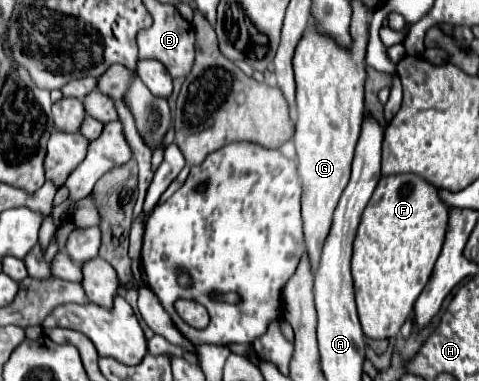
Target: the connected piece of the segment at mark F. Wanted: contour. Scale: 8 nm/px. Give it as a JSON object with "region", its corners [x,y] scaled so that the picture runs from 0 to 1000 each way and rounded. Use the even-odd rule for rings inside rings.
{"region":[[[814,459],[797,465],[777,522],[768,528],[747,606],[739,627],[735,664],[735,732],[739,774],[747,801],[747,832],[756,869],[772,890],[818,890],[831,885],[835,858],[856,832],[864,790],[881,769],[885,748],[898,732],[902,701],[923,659],[931,627],[931,596],[939,580],[939,538],[927,533],[914,512],[914,496],[885,475],[873,459]]]}

